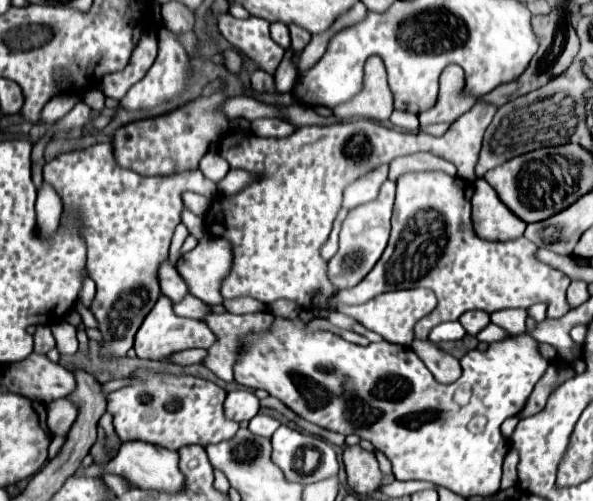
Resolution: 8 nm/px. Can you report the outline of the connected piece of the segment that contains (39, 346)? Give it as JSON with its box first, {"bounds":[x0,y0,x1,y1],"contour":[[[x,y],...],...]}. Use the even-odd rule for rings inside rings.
{"bounds":[33,325,55,353],"contour":[[[39,325],[35,335],[33,335],[33,341],[35,341],[35,351],[37,353],[47,353],[49,349],[55,347],[55,339],[51,335],[49,325]]]}

